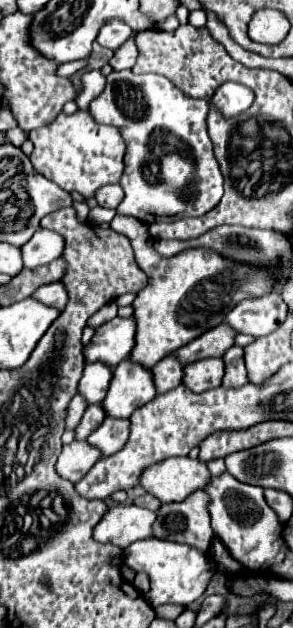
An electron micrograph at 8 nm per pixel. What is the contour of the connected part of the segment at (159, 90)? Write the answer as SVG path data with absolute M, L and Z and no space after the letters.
M113 71L107 75L103 93L91 101L89 113L97 123L117 127L127 145L125 169L119 181L125 199L117 207L119 213L131 215L149 225L153 223L153 217L163 215L199 217L221 201L223 175L213 157L213 143L205 125L209 101L185 97L161 75Z

